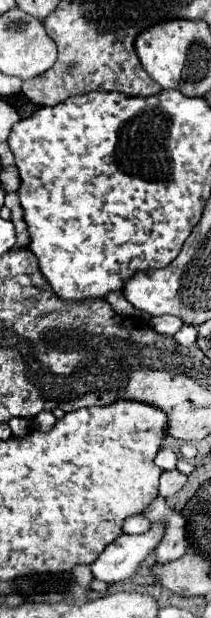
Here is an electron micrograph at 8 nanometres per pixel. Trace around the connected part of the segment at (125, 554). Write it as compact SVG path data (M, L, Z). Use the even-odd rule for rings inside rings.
M152 525L152 529L142 535L120 535L90 565L94 579L108 585L130 579L136 573L138 565L146 559L146 555L156 549L162 533L162 525Z

